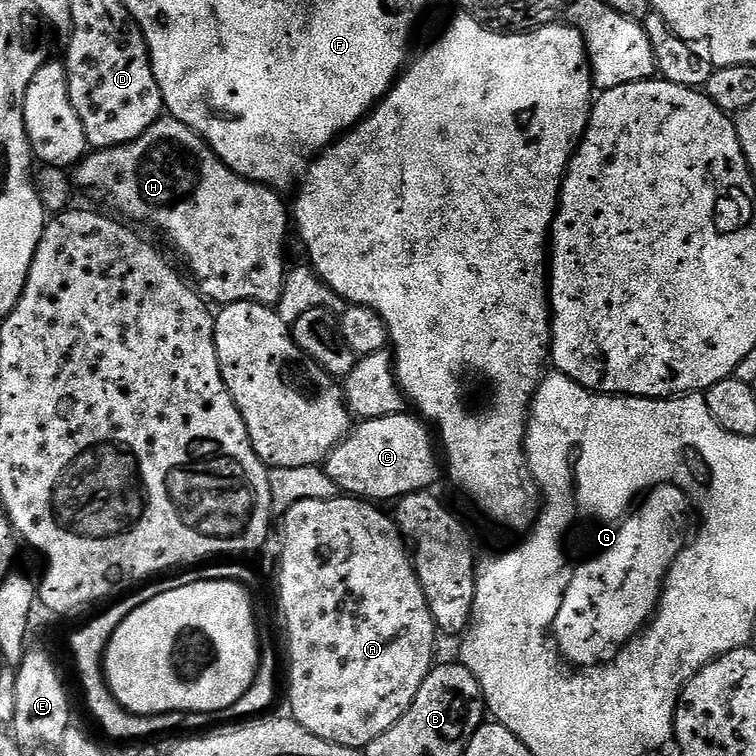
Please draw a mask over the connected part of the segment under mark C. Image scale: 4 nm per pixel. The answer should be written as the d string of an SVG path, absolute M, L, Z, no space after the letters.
M408 415L360 420L341 440L322 465L341 493L369 502L395 502L406 494L433 487L436 475L442 472L441 465L436 465L438 444L433 429L423 419Z

